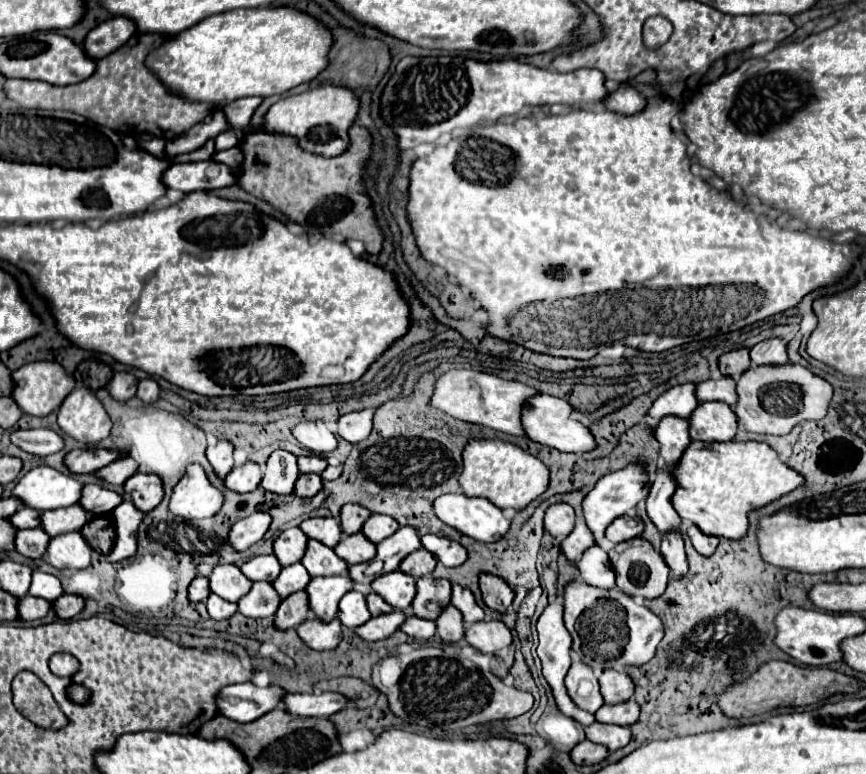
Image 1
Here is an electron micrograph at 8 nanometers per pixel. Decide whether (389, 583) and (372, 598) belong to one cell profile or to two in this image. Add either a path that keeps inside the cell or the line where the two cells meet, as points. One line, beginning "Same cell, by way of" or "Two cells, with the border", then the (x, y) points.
Two cells, with the border (373, 592), (377, 593), (377, 595), (380, 595), (383, 599), (385, 599), (385, 601), (389, 603), (390, 606), (394, 607), (394, 610)

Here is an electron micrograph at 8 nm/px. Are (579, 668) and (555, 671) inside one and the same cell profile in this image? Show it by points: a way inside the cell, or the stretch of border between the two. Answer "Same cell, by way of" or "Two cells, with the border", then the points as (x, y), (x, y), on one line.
Two cells, with the border (574, 658), (564, 680), (567, 693), (577, 707), (594, 714)

